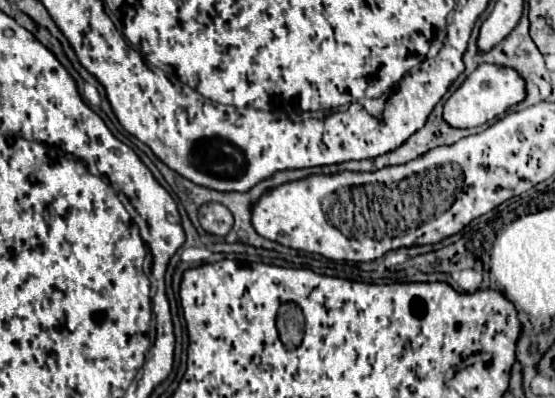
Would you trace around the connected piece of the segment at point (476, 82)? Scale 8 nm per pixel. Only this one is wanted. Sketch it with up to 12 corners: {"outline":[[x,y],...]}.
{"outline":[[481,64],[449,96],[453,128],[495,120],[525,98],[513,68]]}

